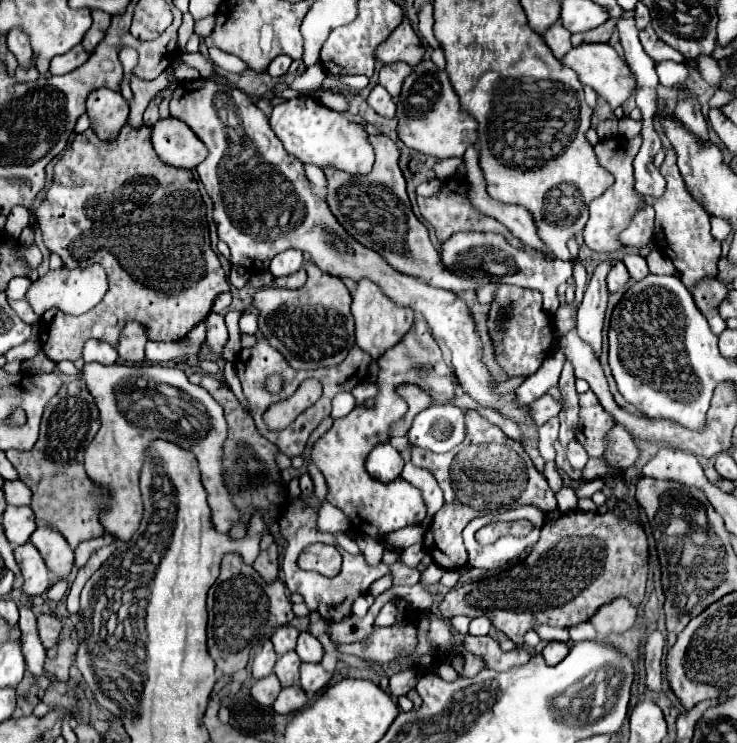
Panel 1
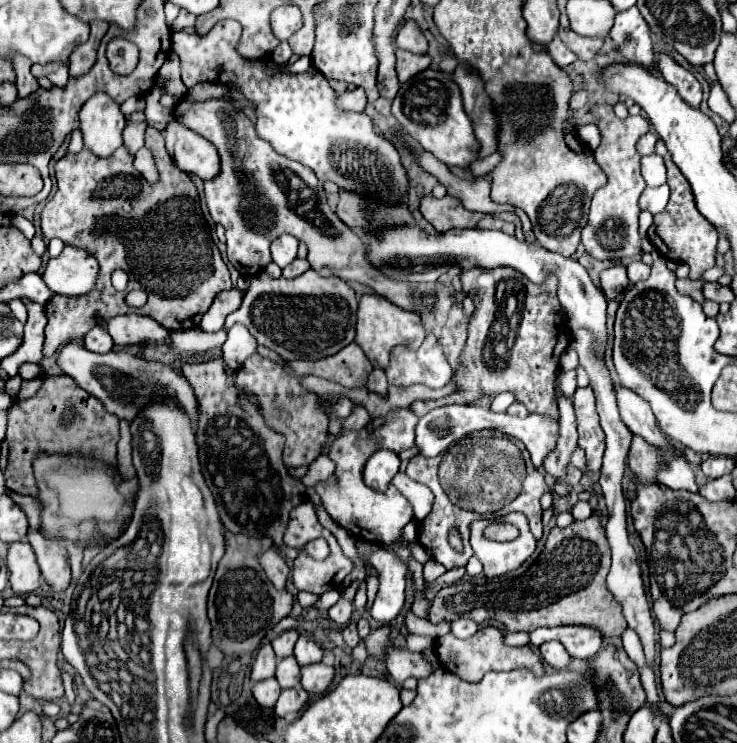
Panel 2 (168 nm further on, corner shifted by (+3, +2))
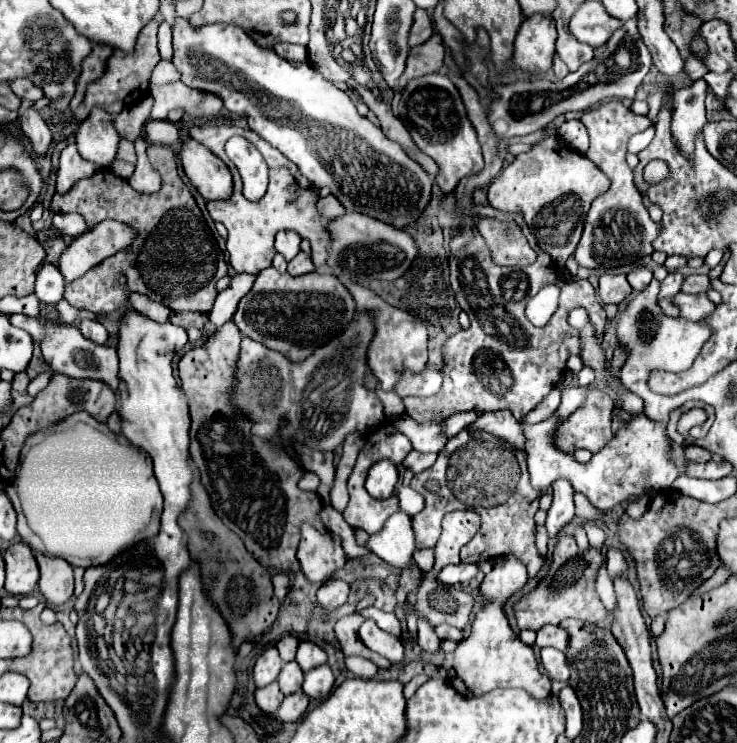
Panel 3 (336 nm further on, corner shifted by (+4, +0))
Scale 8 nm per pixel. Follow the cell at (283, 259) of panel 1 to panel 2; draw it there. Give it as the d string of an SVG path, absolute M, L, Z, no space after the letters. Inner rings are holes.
M282 234L272 242L270 248L272 262L276 262L280 268L286 268L296 258L296 250L298 250L298 240L290 234Z

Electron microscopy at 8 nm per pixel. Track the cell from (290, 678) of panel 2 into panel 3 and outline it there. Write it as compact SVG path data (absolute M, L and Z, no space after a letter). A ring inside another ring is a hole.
M287 662L287 664L283 664L277 682L279 682L281 692L283 692L285 696L289 696L289 694L301 690L301 684L303 684L303 670L299 668L297 662Z

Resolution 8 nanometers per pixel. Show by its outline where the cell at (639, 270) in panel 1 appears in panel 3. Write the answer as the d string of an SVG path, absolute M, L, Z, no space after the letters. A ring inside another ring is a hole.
M639 268L639 270L629 272L629 274L627 274L627 280L629 280L629 284L631 284L631 288L633 288L635 292L641 292L641 290L645 290L645 288L649 286L649 282L653 280L653 272L647 270L647 268Z

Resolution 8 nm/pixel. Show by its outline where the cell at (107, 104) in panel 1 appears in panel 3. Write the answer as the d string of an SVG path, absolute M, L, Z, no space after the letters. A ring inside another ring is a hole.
M93 110L77 128L79 154L99 166L109 166L115 160L119 134L113 126L111 114L105 110Z

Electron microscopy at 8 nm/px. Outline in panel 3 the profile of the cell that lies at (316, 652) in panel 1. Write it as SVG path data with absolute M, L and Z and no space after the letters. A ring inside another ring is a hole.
M301 642L297 650L297 664L303 672L309 672L327 662L327 654L313 642Z

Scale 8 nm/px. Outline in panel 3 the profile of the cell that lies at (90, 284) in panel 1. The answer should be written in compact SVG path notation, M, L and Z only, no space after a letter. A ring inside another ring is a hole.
M103 220L95 228L73 238L59 258L59 270L65 282L81 278L101 260L127 248L135 240L135 230L117 220Z

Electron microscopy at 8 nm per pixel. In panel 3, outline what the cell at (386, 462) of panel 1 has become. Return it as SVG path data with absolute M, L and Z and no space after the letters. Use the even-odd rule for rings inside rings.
M381 460L371 466L365 488L373 498L387 500L393 494L397 480L399 480L397 464L393 464L391 460Z

